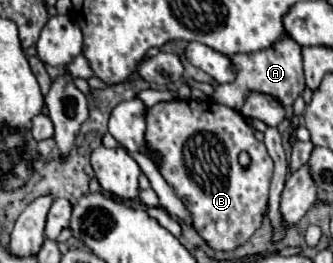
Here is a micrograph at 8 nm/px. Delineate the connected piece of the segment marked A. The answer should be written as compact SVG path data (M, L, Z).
M283 38L277 44L269 46L267 50L259 50L255 54L235 54L231 56L231 60L237 66L237 78L231 84L215 86L211 96L213 102L219 102L233 110L241 110L249 92L261 92L261 94L275 96L283 106L291 106L295 98L305 90L303 54L301 54L301 46L293 38Z

